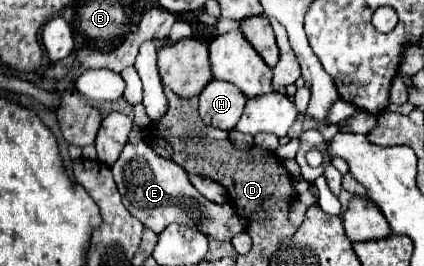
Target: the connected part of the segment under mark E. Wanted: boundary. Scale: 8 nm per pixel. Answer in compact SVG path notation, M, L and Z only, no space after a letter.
M144 141L138 143L126 143L122 155L118 157L118 161L112 165L112 173L114 173L114 181L118 185L118 191L122 195L122 203L124 207L144 223L144 227L152 229L154 233L162 233L162 229L166 229L166 225L170 223L184 223L184 225L196 225L204 235L214 237L216 241L232 241L234 235L242 233L242 219L238 217L236 209L232 205L218 205L208 201L204 195L200 195L192 183L188 181L188 173L174 161L162 159L158 157L148 145L144 145Z

